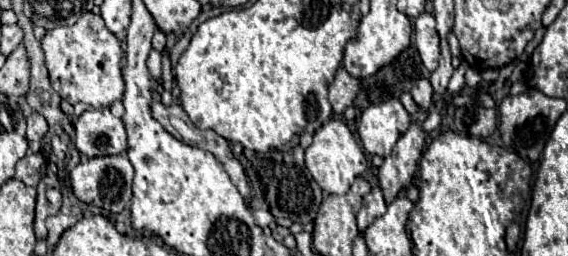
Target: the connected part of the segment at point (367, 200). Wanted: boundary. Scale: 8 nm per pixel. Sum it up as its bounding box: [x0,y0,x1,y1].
[358,190,386,234]

